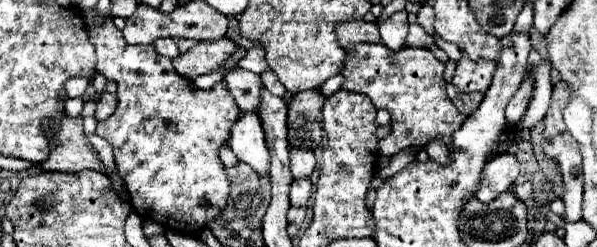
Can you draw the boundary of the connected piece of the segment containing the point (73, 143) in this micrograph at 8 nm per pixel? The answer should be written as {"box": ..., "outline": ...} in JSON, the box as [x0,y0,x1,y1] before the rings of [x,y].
{"box":[42,118,106,172],"outline":[[[64,118],[62,128],[50,138],[50,158],[42,164],[50,172],[106,172],[102,160],[86,140],[82,118]]]}

